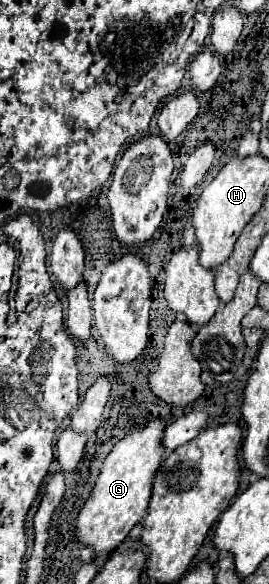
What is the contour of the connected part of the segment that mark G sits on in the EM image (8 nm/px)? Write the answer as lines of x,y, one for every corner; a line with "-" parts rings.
159,416
135,430
133,434
121,438
111,454
105,458
101,474
95,482
91,498
83,504
77,516
77,540
91,546
95,552
109,552
119,546
131,528
143,520
147,512
147,502
151,500
151,478
155,478
155,470
163,466
163,458
167,450
163,446
163,430
167,422

